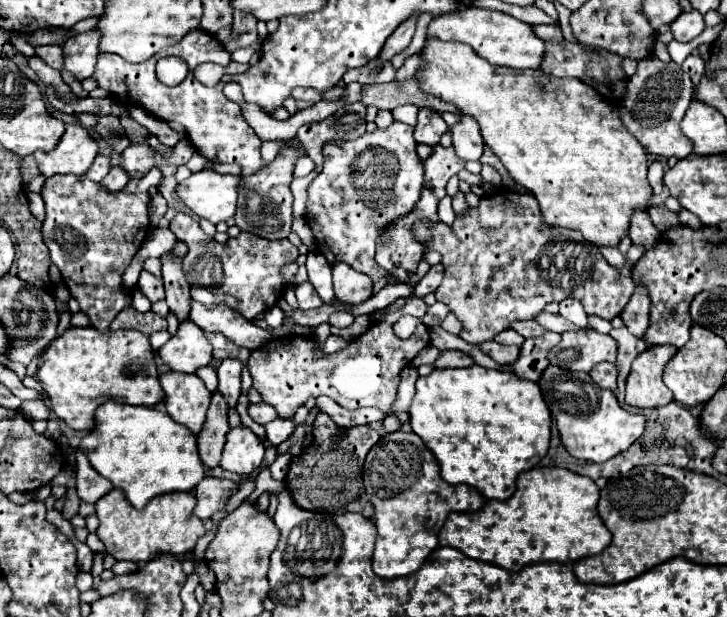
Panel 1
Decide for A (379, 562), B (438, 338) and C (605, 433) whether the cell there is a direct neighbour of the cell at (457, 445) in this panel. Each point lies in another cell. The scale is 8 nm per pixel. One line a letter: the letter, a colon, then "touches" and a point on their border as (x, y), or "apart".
A: touches (440, 468)
B: touches (485, 366)
C: touches (544, 399)

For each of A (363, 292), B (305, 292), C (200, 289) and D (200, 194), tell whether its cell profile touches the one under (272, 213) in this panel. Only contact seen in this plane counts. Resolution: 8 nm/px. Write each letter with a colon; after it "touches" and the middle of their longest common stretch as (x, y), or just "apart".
A: apart
B: apart
C: touches (263, 236)
D: touches (237, 196)

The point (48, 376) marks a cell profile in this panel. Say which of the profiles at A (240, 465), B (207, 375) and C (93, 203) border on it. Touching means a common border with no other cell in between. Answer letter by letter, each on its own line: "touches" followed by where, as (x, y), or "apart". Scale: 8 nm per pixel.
A: apart
B: apart
C: touches (98, 329)

